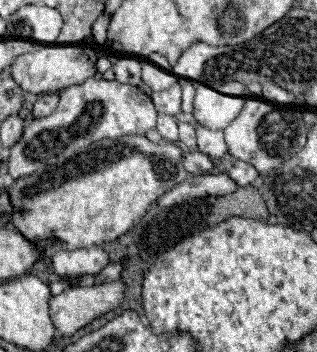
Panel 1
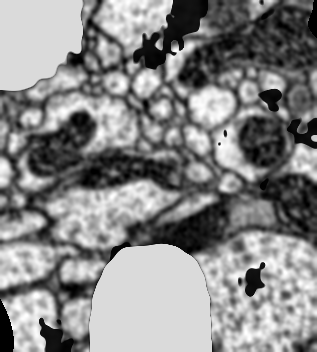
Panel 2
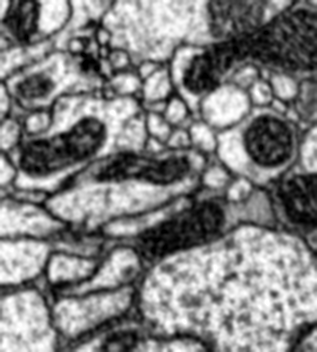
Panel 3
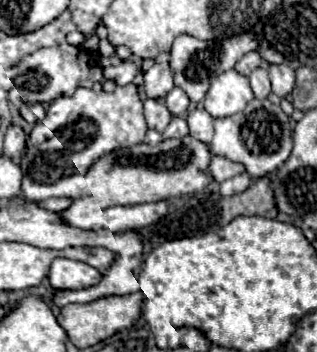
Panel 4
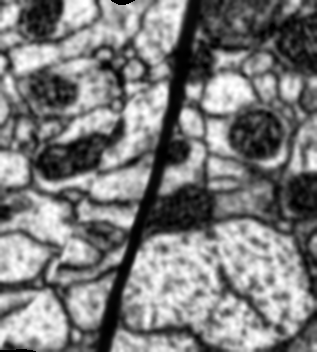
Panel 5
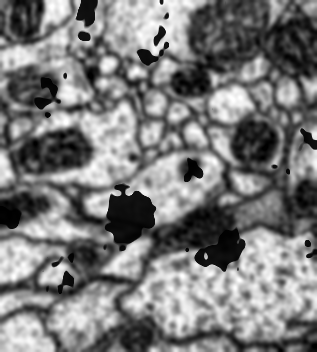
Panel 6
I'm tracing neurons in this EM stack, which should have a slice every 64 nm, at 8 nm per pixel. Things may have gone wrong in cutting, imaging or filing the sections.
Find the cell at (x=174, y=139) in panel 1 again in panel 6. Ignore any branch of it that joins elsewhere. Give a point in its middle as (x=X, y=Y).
(x=152, y=129)

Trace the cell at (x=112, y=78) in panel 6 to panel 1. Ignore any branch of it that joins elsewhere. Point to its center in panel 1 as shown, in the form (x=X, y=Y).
(x=128, y=71)

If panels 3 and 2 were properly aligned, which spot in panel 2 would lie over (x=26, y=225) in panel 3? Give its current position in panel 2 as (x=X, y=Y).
(x=35, y=227)

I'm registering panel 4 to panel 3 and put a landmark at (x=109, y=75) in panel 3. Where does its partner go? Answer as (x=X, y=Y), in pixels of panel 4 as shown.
(x=107, y=67)

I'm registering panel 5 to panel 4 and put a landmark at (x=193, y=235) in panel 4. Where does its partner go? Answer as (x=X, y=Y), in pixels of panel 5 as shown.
(x=180, y=229)

